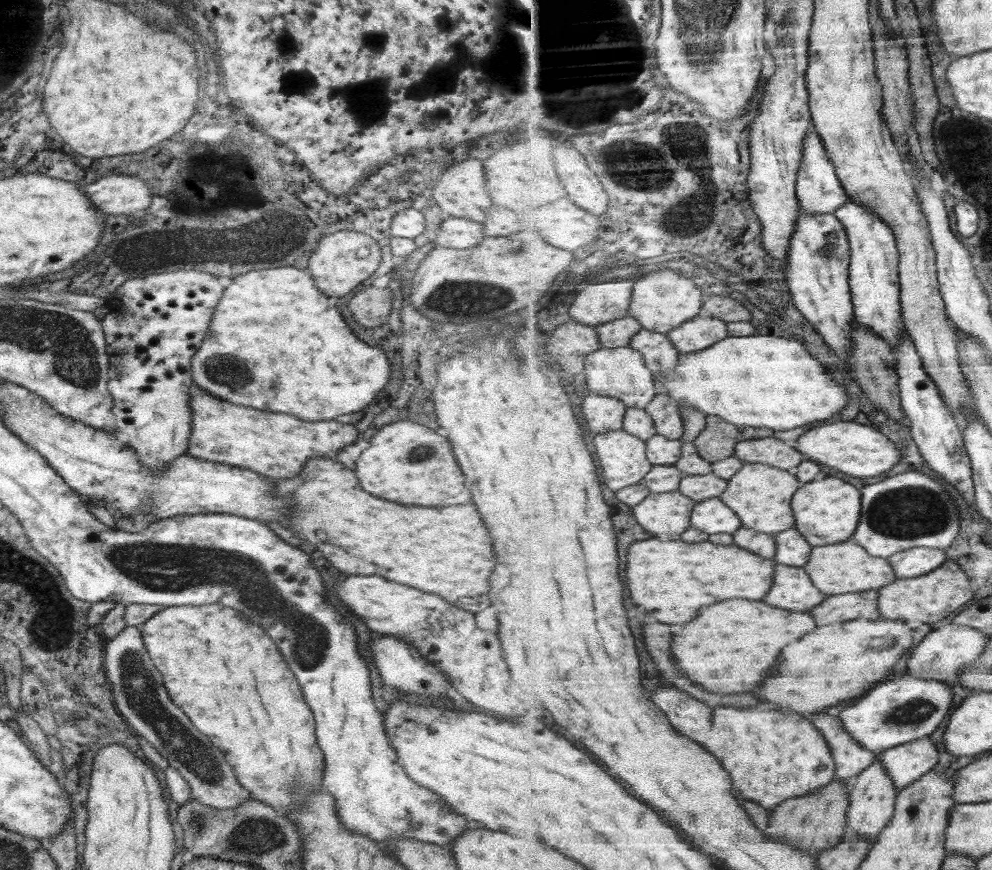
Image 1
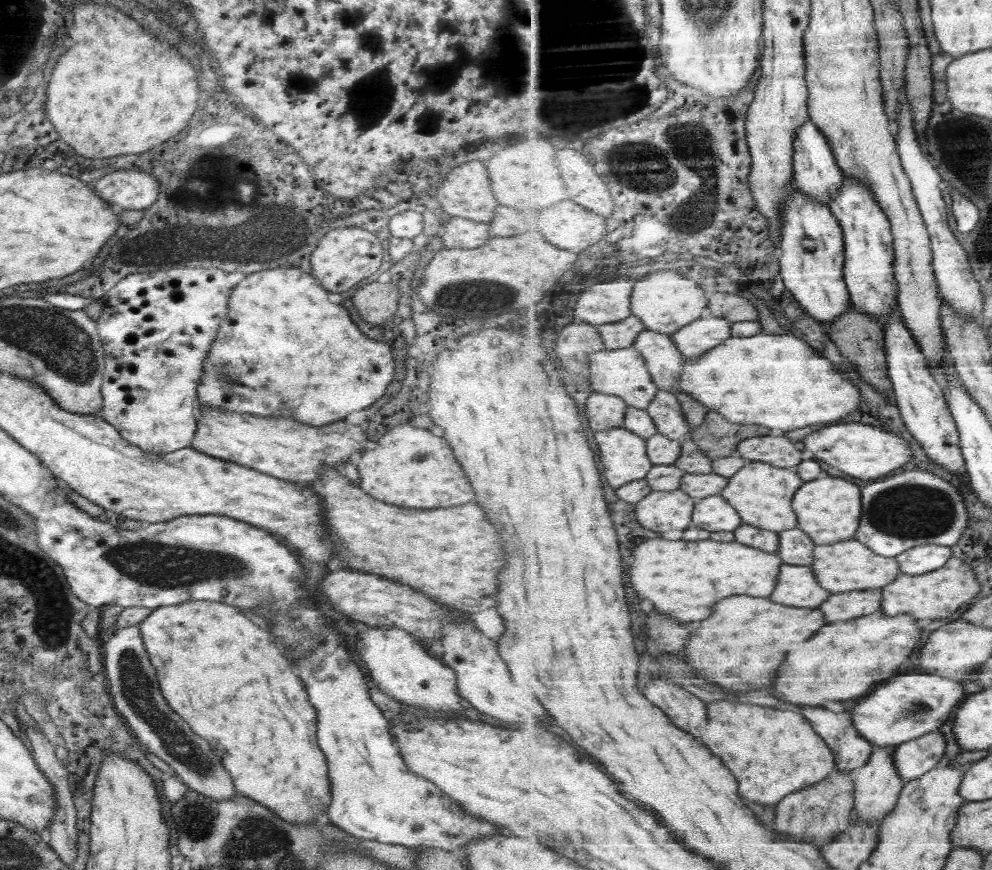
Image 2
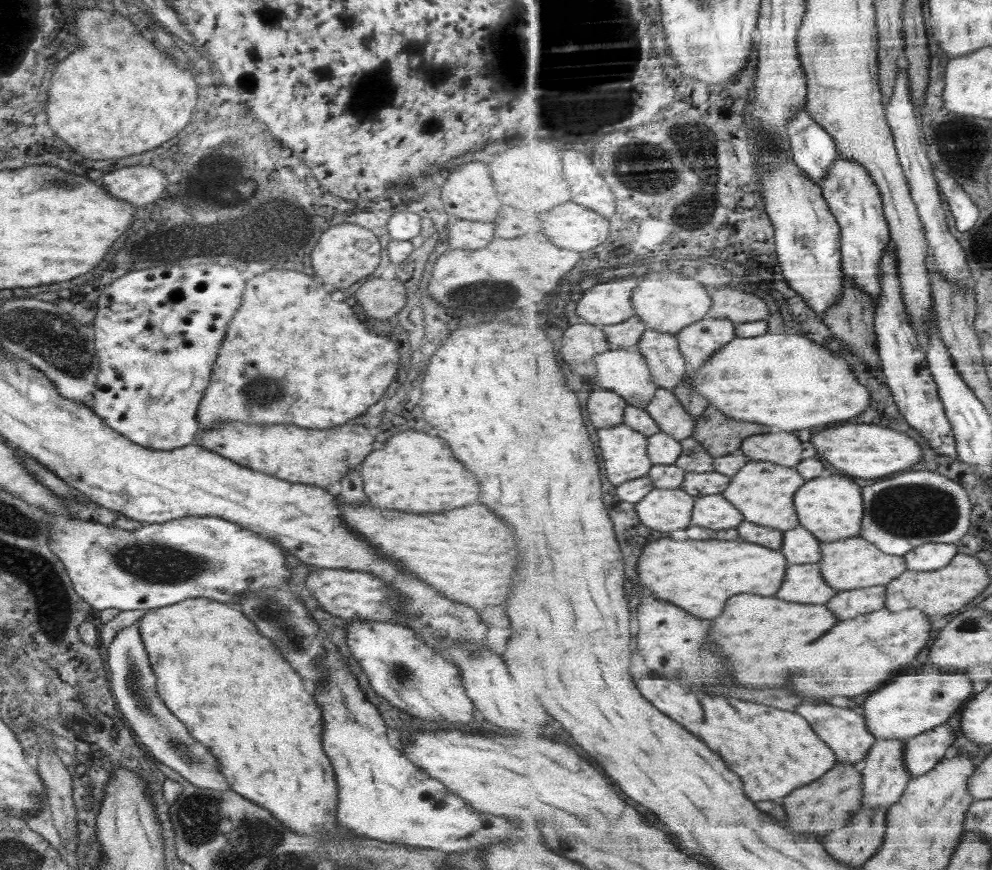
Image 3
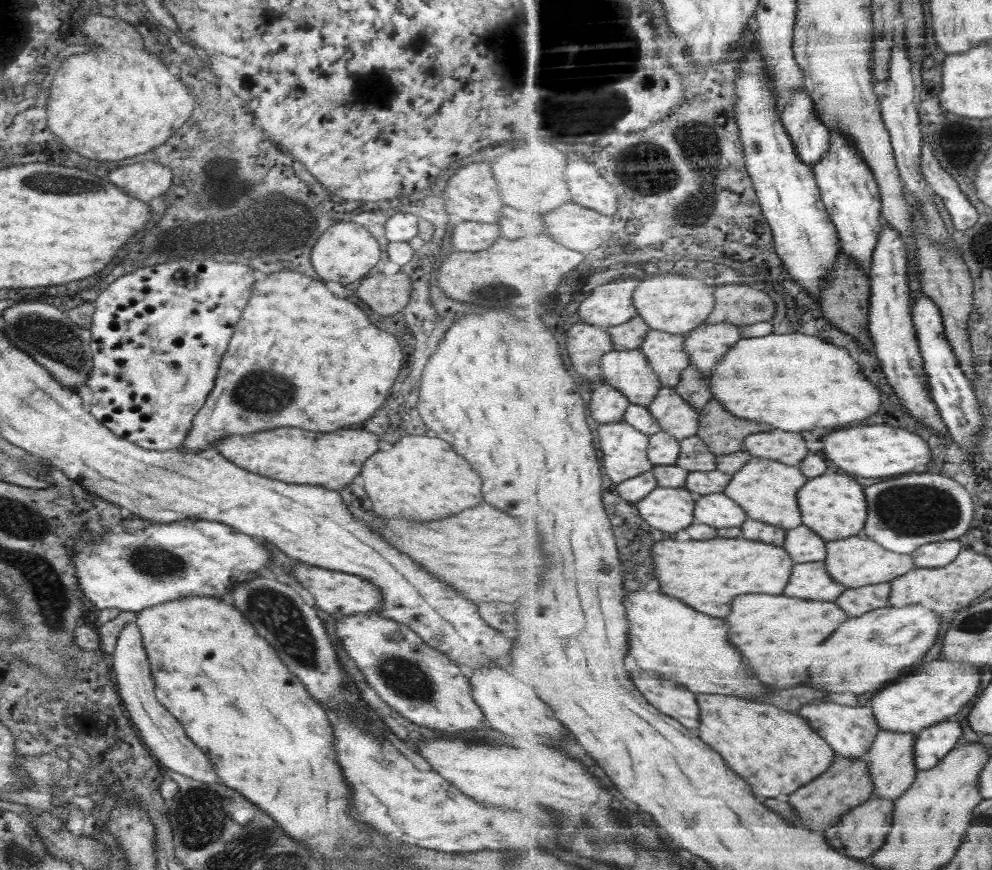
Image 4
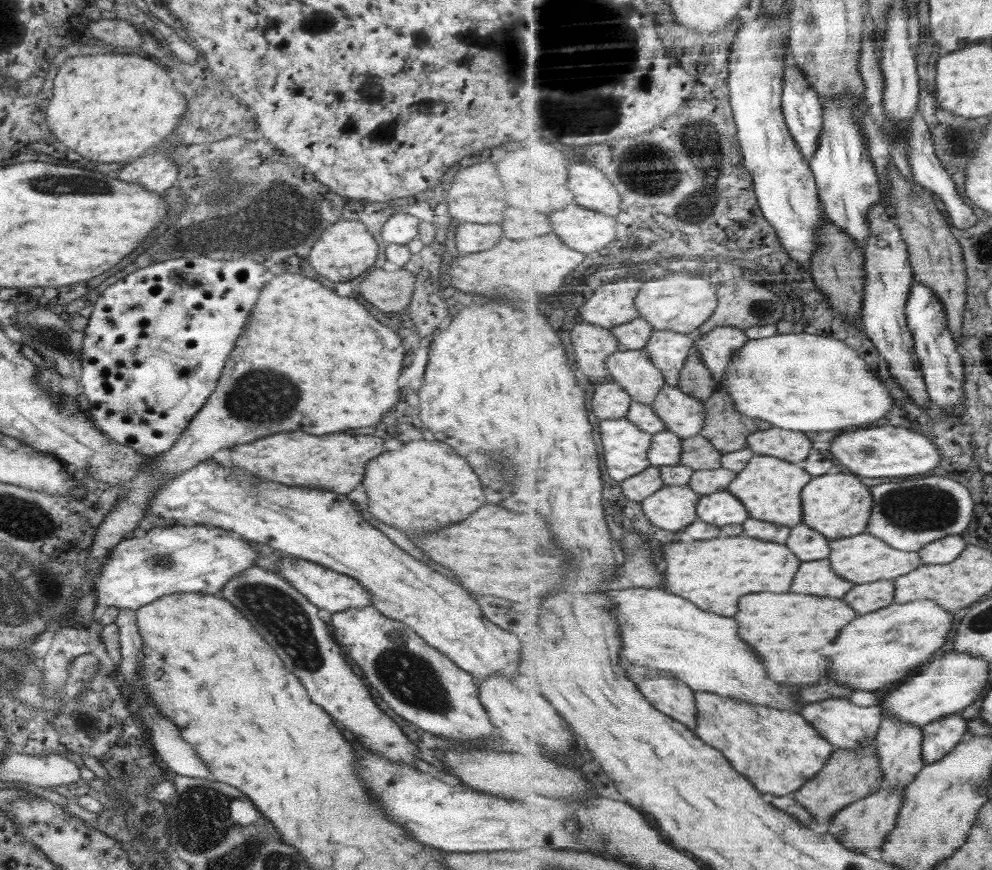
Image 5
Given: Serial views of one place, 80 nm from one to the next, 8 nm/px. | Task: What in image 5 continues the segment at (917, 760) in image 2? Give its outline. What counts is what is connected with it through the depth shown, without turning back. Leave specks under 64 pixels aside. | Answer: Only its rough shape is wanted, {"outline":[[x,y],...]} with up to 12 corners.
{"outline":[[942,717],[924,734],[925,764],[936,764],[962,743],[968,720]]}

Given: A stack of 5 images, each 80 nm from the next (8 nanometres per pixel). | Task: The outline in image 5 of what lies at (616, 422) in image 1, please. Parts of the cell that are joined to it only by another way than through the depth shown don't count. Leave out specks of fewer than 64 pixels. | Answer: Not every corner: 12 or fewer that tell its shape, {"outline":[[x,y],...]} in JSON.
{"outline":[[598,384],[593,412],[599,419],[628,416],[635,400],[621,384]]}

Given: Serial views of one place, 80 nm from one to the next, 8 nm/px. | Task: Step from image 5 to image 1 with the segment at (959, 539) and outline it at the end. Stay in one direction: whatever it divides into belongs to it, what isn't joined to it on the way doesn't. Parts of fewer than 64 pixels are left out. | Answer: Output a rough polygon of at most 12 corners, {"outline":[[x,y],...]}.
{"outline":[[916,547],[891,556],[898,578],[934,572],[947,549]]}

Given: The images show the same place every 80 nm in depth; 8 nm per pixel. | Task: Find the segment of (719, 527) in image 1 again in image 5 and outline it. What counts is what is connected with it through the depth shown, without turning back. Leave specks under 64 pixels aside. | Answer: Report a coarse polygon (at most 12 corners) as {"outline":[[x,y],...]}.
{"outline":[[728,489],[702,497],[701,520],[744,524],[747,505]]}

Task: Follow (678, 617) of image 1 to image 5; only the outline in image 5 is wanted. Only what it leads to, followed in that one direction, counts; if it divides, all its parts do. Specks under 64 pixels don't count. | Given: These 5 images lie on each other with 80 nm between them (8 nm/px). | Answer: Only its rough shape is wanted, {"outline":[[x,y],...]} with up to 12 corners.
{"outline":[[747,535],[664,548],[668,591],[736,616],[787,593],[803,560]]}

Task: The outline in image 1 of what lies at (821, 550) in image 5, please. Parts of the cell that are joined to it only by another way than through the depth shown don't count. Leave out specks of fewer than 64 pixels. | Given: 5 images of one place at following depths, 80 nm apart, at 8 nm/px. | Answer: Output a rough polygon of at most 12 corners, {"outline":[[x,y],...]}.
{"outline":[[798,528],[777,535],[777,562],[805,567],[813,550]]}

